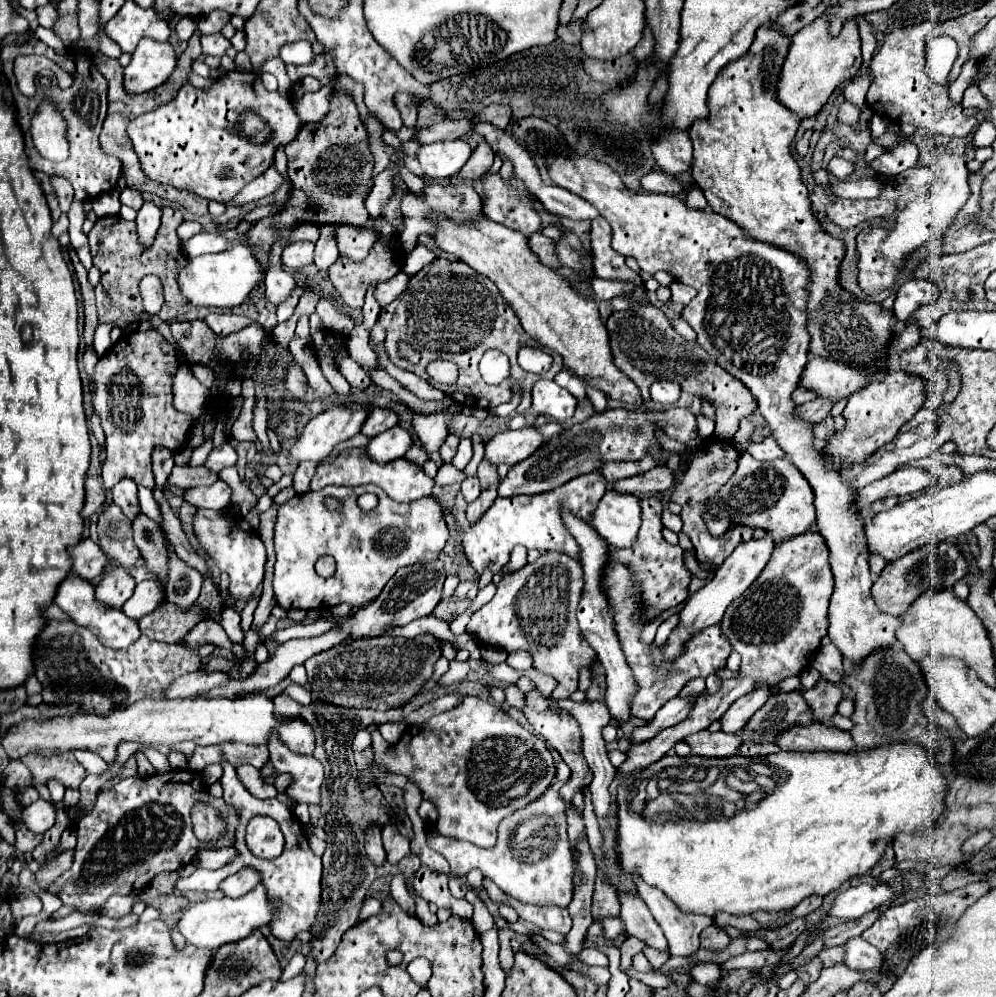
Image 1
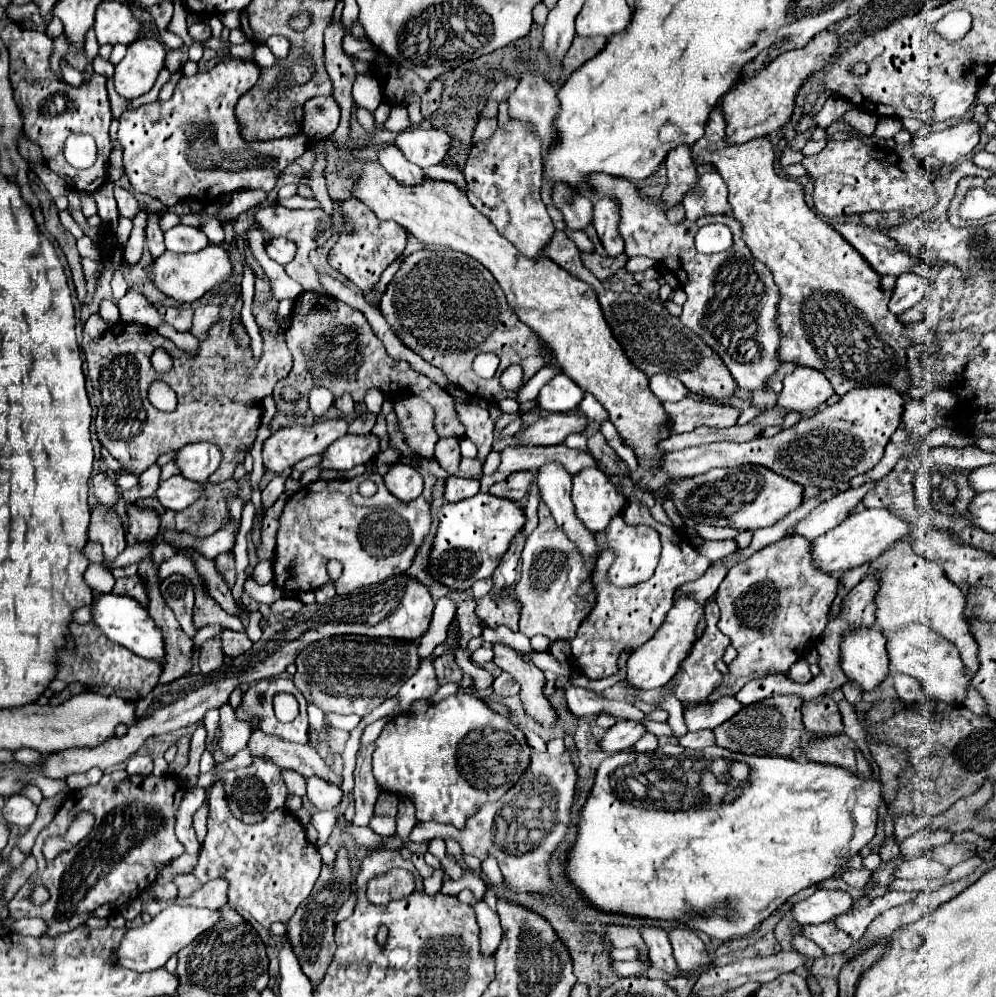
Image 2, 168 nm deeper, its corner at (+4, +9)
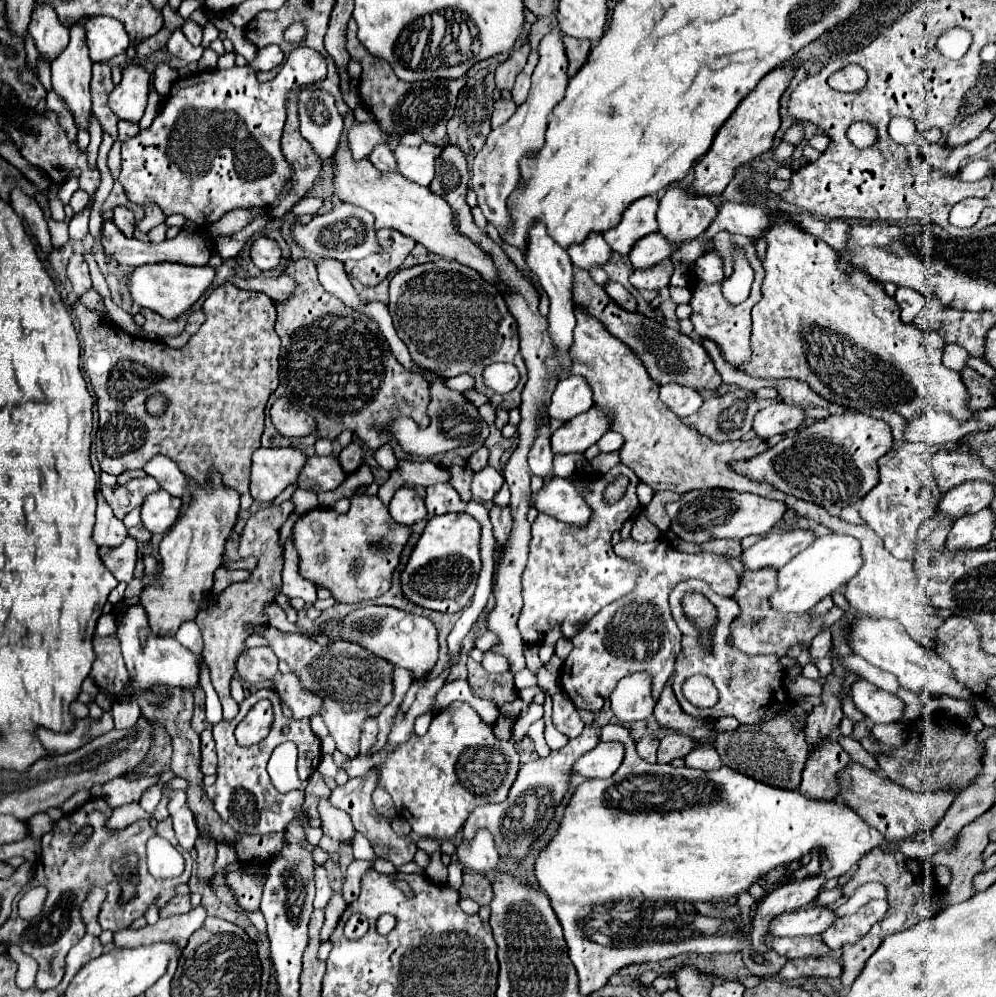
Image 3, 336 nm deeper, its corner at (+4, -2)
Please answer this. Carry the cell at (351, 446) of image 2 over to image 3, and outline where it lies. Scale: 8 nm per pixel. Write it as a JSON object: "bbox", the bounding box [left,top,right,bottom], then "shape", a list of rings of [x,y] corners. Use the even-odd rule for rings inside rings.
{"bbox":[297,456,345,492],"shape":[[[309,456],[297,478],[297,488],[309,492],[327,492],[327,490],[335,490],[343,480],[345,480],[345,472],[341,472],[337,458]]]}

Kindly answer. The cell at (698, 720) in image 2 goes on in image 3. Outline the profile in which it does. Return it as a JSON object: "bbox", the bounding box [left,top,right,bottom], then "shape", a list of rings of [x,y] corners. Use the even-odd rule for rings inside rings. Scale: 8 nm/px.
{"bbox":[657,734,691,764],"shape":[[[667,734],[661,740],[661,746],[657,750],[657,762],[659,764],[671,764],[677,758],[685,758],[691,752],[691,738],[685,734]]]}

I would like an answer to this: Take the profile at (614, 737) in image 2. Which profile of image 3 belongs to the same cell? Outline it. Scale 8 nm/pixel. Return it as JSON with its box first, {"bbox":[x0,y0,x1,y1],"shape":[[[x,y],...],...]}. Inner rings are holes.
{"bbox":[569,742,623,780],"shape":[[[599,742],[593,750],[585,752],[573,764],[569,774],[571,776],[583,776],[587,780],[591,780],[591,778],[609,778],[621,766],[621,760],[623,760],[621,744]]]}

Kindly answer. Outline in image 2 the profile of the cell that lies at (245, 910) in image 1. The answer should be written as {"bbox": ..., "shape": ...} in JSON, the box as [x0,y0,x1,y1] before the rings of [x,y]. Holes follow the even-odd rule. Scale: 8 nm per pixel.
{"bbox":[115,903,221,973],"shape":[[[169,903],[157,917],[153,917],[151,921],[139,925],[139,927],[133,927],[125,935],[125,941],[121,941],[121,945],[115,953],[115,961],[119,965],[125,965],[127,969],[133,969],[133,971],[139,971],[139,973],[163,967],[165,961],[173,953],[187,947],[191,941],[195,941],[195,937],[199,937],[203,931],[211,929],[219,921],[221,921],[221,911],[219,909],[185,907],[185,905]]]}

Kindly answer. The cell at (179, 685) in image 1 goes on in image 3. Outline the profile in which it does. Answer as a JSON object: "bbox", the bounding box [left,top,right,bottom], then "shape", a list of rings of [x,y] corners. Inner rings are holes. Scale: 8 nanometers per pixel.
{"bbox":[197,500,293,720],"shape":[[[285,500],[279,506],[265,506],[259,512],[251,514],[247,520],[241,542],[239,542],[239,556],[249,558],[255,556],[257,568],[249,572],[249,578],[239,584],[231,584],[221,596],[219,606],[211,602],[211,606],[197,616],[197,626],[203,636],[203,660],[207,662],[211,670],[211,682],[219,696],[223,709],[223,719],[232,720],[239,712],[239,704],[229,694],[229,680],[235,674],[235,662],[237,658],[247,650],[245,640],[251,636],[249,626],[261,626],[267,624],[265,608],[275,602],[279,590],[281,590],[281,570],[283,570],[283,548],[279,548],[279,530],[285,524],[285,520],[293,512],[293,502]]]}

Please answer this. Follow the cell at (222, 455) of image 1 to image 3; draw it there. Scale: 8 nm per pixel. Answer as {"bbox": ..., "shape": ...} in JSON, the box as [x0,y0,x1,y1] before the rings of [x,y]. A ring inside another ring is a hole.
{"bbox":[143,456,187,496],"shape":[[[153,456],[145,468],[143,468],[151,478],[155,478],[161,486],[161,490],[169,492],[171,496],[183,496],[185,488],[187,488],[187,478],[185,474],[177,468],[177,464],[173,460],[169,460],[167,456]]]}

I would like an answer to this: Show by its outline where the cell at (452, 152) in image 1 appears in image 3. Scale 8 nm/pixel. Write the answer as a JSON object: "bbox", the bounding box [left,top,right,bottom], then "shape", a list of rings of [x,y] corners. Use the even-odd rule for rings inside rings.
{"bbox":[395,144,441,186],"shape":[[[399,144],[395,148],[395,158],[397,158],[397,170],[403,174],[407,180],[417,182],[421,186],[429,186],[435,174],[435,158],[439,156],[441,148],[431,146],[431,144],[421,144],[421,146],[403,146]]]}

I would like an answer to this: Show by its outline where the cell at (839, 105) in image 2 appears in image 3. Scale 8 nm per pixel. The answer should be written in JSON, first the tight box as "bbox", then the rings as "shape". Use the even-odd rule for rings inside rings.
{"bbox":[773,142,795,164],"shape":[[[781,142],[781,144],[773,150],[773,160],[775,160],[777,164],[785,164],[785,162],[789,160],[789,156],[791,156],[793,150],[795,150],[795,146],[791,146],[791,144],[787,144],[787,142]]]}

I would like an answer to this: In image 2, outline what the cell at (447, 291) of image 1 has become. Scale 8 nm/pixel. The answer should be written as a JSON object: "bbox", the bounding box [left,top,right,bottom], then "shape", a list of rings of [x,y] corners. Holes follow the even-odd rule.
{"bbox":[379,249,549,403],"shape":[[[421,249],[417,253],[411,253],[405,257],[401,269],[395,273],[393,281],[387,285],[387,291],[381,297],[379,309],[385,317],[385,321],[391,325],[395,335],[401,339],[401,343],[415,353],[419,353],[425,361],[439,367],[449,383],[455,387],[461,387],[467,395],[473,399],[485,399],[489,403],[499,403],[507,397],[517,399],[515,391],[505,391],[499,385],[499,375],[505,367],[517,363],[523,367],[523,383],[527,383],[541,367],[545,367],[545,361],[549,359],[549,353],[545,351],[545,345],[541,345],[541,339],[535,331],[531,331],[525,323],[519,321],[519,317],[509,309],[505,295],[495,281],[495,277],[473,257],[459,253],[459,251],[435,251],[435,249]],[[481,351],[493,351],[501,363],[499,371],[491,379],[481,379],[475,375],[471,363]]]}

